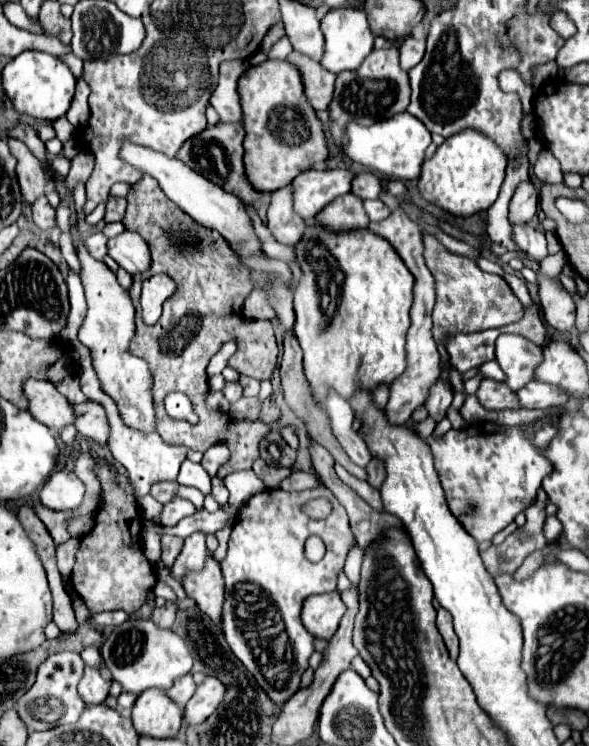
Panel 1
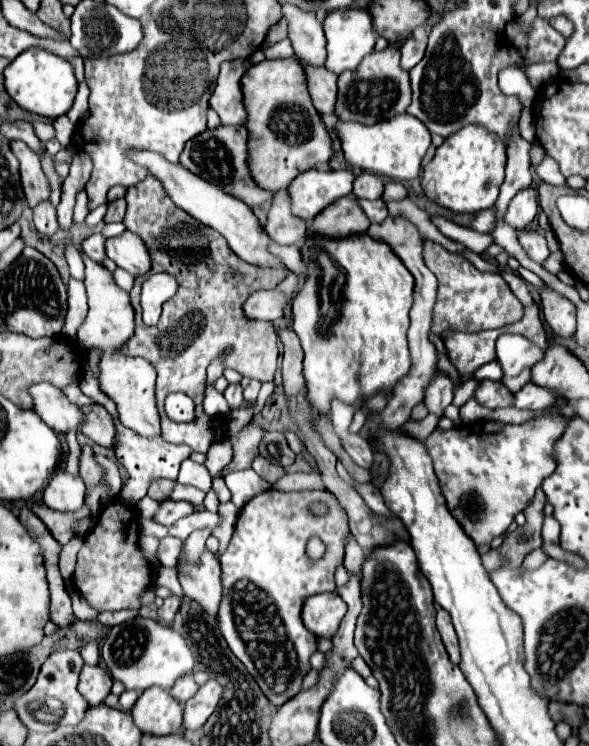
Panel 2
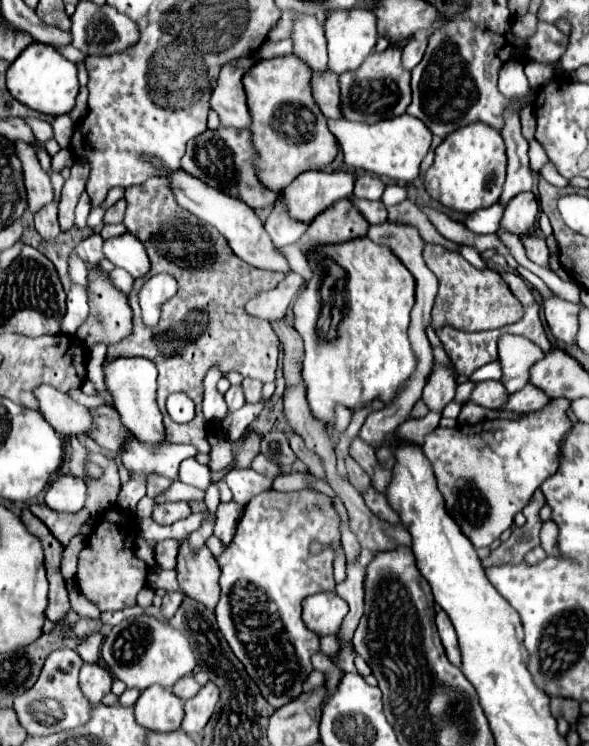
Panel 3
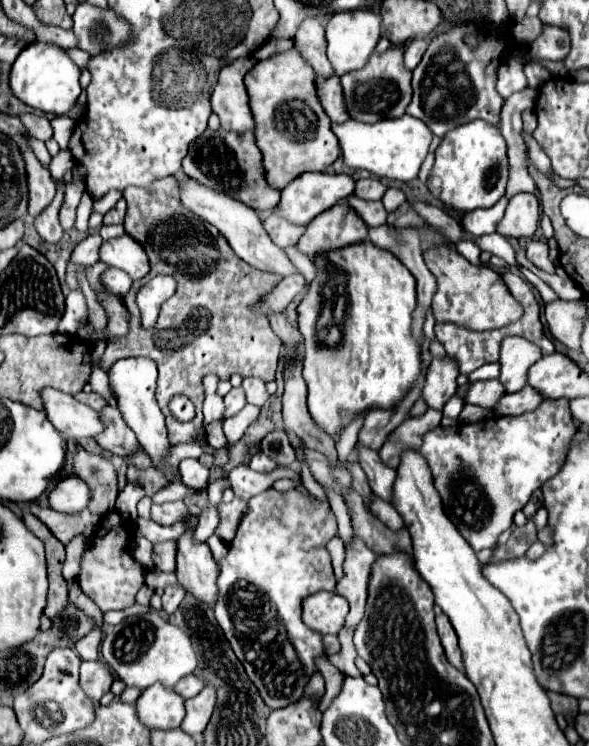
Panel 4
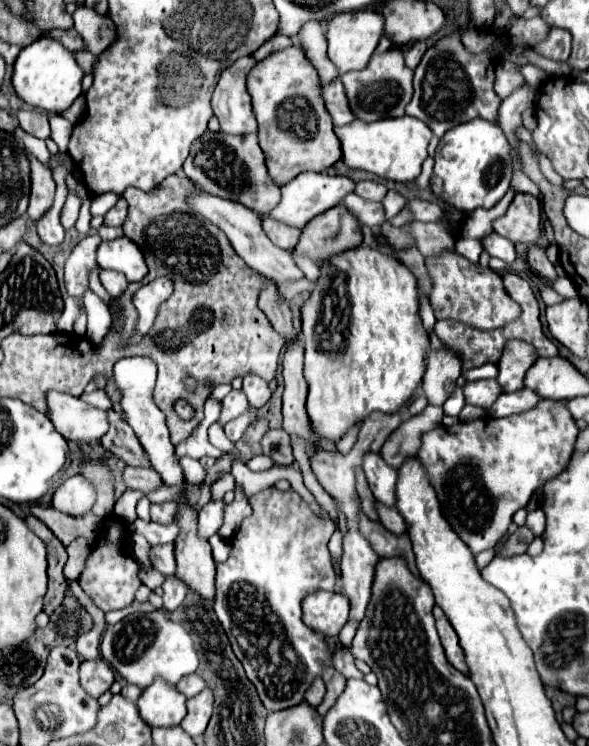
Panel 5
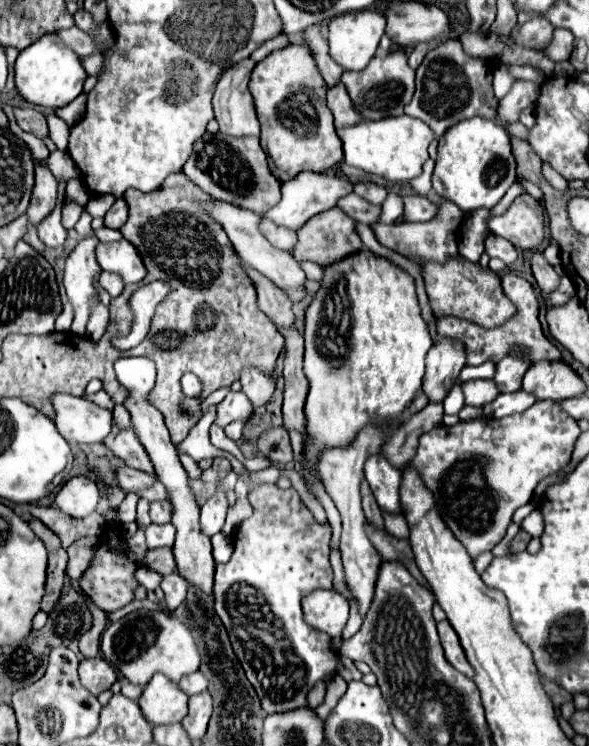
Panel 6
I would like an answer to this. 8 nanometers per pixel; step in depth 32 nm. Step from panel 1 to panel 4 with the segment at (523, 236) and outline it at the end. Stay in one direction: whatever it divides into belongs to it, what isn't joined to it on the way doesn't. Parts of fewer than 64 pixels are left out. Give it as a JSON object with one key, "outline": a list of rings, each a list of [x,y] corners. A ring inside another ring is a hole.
{"outline":[[[528,240],[526,242],[526,256],[538,268],[542,268],[546,272],[554,272],[554,266],[552,266],[552,262],[548,258],[548,246],[546,246],[544,240]]]}

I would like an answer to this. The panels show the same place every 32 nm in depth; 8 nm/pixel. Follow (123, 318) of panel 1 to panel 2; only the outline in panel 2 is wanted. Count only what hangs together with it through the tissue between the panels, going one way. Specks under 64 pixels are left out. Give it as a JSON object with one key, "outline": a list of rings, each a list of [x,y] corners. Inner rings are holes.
{"outline":[[[82,254],[82,260],[86,266],[84,286],[90,310],[84,324],[78,330],[78,342],[88,350],[100,350],[100,362],[98,362],[100,388],[116,402],[120,422],[126,428],[140,432],[142,436],[160,434],[160,416],[156,412],[156,398],[154,398],[156,372],[152,364],[148,364],[148,360],[126,356],[120,350],[134,334],[134,308],[130,304],[130,296],[128,292],[118,288],[112,272],[108,272],[100,262],[90,260],[86,254]]]}

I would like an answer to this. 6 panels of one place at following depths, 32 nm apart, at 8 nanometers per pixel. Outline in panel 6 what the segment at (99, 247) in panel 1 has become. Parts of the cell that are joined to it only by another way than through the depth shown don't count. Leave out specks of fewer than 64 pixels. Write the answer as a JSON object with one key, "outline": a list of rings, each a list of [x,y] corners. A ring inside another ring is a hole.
{"outline":[[[88,236],[80,240],[80,244],[70,252],[66,258],[66,270],[64,270],[64,286],[66,294],[74,304],[76,316],[72,322],[72,332],[78,336],[84,336],[86,332],[86,322],[88,322],[88,298],[96,296],[96,290],[92,286],[92,280],[96,280],[102,272],[102,268],[96,262],[96,246],[98,246],[96,236]]]}

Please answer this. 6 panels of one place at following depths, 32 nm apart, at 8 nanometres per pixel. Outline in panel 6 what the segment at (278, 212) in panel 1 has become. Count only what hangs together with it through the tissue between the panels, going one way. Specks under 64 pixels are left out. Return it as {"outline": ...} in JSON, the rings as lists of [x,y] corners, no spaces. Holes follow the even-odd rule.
{"outline":[[[262,220],[260,222],[260,230],[270,240],[270,244],[276,246],[276,248],[280,248],[280,250],[292,250],[294,244],[296,244],[296,240],[298,240],[296,238],[296,230],[278,226],[272,220]]]}

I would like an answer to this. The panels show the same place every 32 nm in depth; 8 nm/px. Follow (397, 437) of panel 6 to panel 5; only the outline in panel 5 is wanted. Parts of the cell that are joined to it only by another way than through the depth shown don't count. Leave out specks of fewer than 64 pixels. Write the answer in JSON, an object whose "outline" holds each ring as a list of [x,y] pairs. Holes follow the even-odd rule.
{"outline":[[[426,406],[426,410],[418,416],[412,416],[408,420],[404,420],[394,432],[392,436],[384,442],[380,456],[384,456],[386,464],[390,464],[392,468],[400,468],[404,458],[412,456],[418,452],[420,448],[420,438],[422,434],[430,432],[434,426],[440,426],[442,422],[442,408],[436,406]]]}

